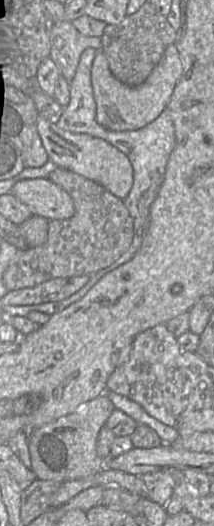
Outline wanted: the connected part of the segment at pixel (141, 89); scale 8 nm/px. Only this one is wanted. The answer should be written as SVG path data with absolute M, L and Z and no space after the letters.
M169 45L146 80L136 87L119 82L111 73L105 54L96 50L91 67L91 85L95 102L95 123L109 132L138 130L154 121L164 110L182 75L182 62L176 45Z

